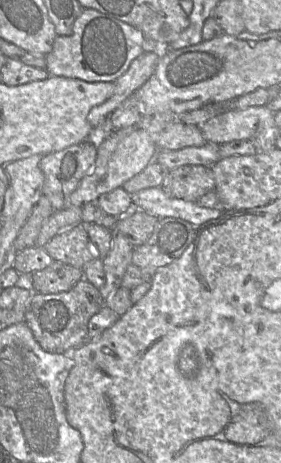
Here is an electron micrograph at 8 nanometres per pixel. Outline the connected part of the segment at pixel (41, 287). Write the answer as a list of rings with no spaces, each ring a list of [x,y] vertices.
[[[56,261],[32,274],[34,290],[39,294],[67,292],[81,279],[84,279],[81,269]]]

